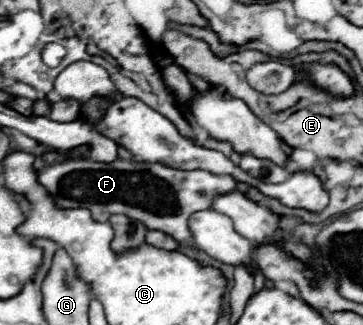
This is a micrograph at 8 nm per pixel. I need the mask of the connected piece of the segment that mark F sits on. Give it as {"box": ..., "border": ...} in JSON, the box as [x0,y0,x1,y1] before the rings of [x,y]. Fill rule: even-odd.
{"box":[38,158,238,242],"border":[[[70,158],[38,172],[38,182],[48,190],[58,208],[86,208],[94,220],[106,222],[112,214],[126,214],[140,220],[148,230],[160,230],[178,242],[192,242],[188,230],[190,214],[212,206],[214,196],[236,188],[238,180],[230,174],[212,174],[204,170],[178,170],[164,164],[114,160],[112,164],[90,158]]]}

